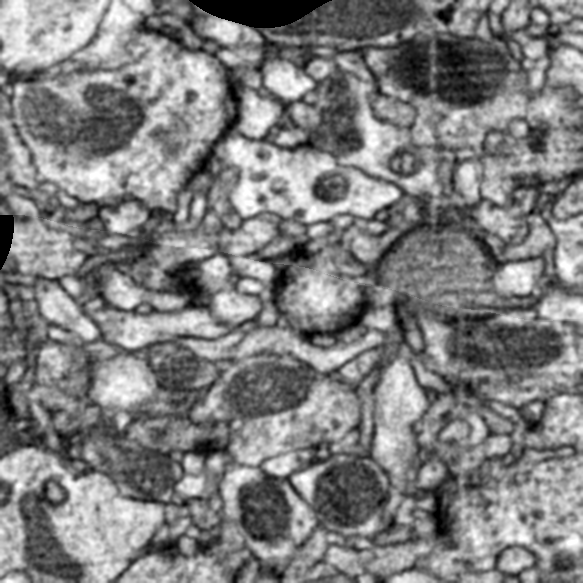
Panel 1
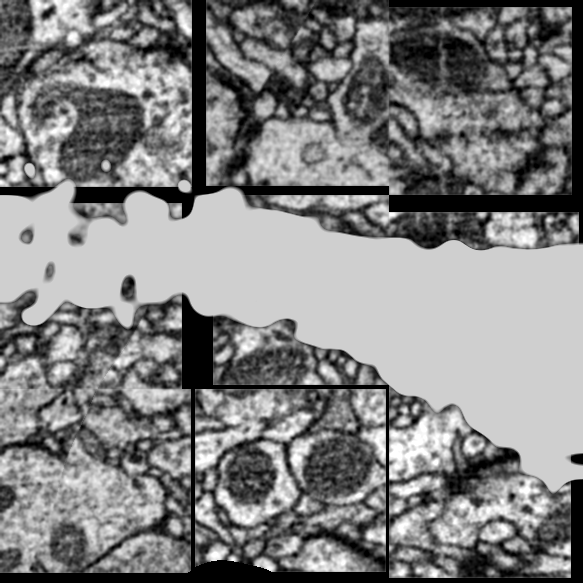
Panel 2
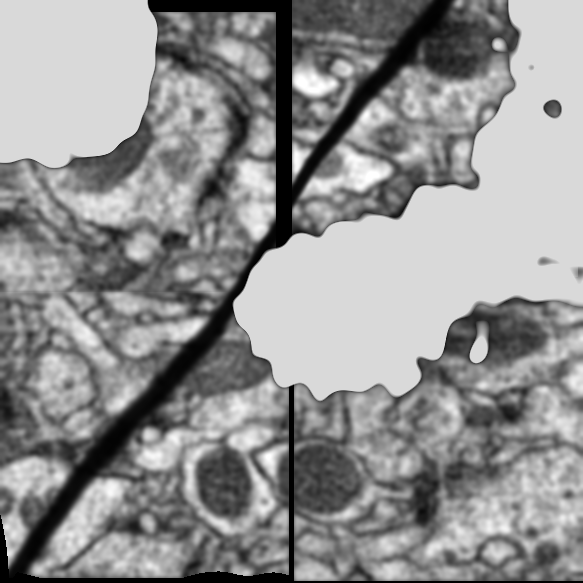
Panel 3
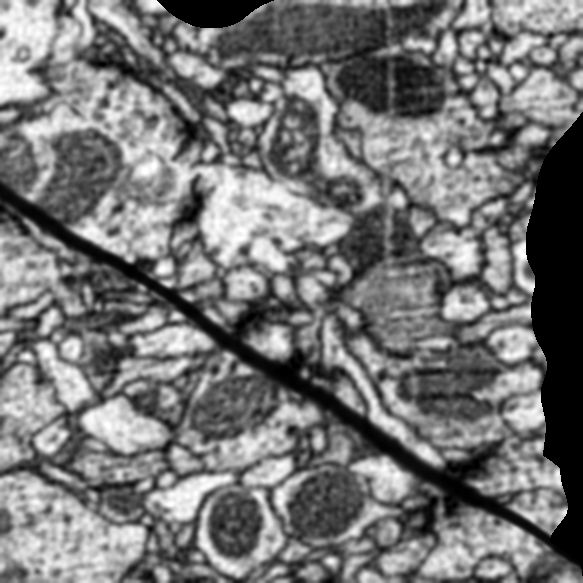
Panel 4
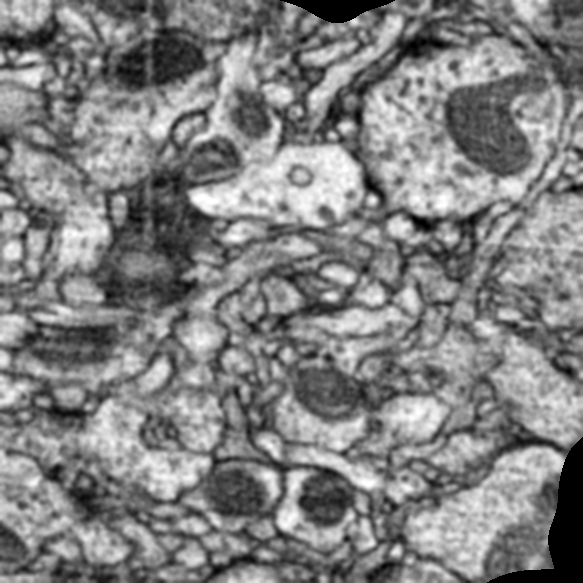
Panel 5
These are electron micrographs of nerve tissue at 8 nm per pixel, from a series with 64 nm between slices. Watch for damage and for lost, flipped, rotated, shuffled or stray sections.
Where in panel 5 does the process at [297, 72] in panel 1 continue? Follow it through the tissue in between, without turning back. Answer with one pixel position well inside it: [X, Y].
[277, 97]

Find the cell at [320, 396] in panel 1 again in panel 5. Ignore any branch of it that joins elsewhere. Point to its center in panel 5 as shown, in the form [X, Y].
[322, 405]

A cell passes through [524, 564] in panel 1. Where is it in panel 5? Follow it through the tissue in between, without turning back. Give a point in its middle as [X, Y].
[66, 545]

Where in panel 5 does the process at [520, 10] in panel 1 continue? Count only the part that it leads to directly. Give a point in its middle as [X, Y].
[79, 50]

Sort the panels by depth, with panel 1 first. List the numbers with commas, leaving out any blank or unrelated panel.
1, 3, 4, 2, 5

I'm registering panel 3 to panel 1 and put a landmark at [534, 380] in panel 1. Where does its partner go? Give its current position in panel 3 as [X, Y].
[513, 370]

